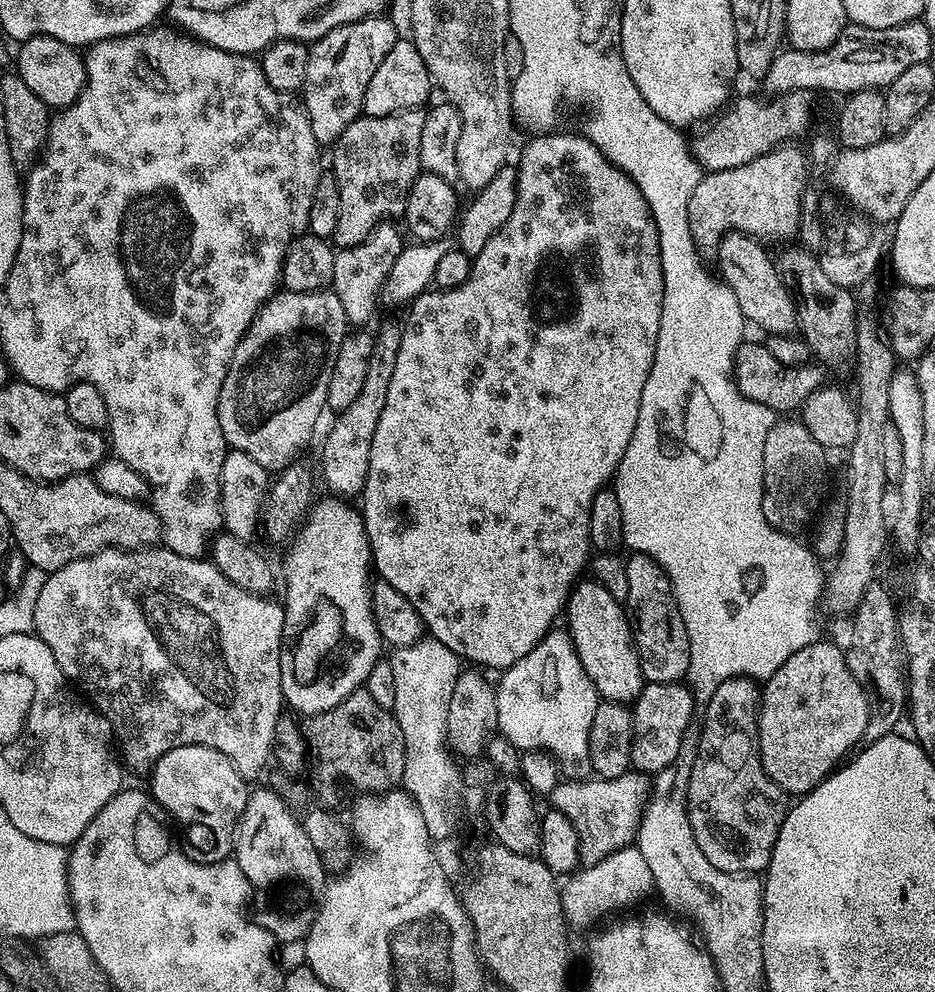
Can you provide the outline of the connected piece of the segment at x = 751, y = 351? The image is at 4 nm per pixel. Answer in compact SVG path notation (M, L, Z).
M741 343L736 351L734 361L734 381L737 390L746 398L754 402L762 402L772 412L777 414L792 414L795 410L803 409L806 398L814 394L814 390L825 383L825 373L819 367L812 368L811 363L803 364L801 368L791 368L780 364L774 354L770 354L767 343L748 344Z

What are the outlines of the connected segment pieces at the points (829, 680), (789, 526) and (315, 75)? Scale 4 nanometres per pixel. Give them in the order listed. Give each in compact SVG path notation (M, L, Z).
M817 638L802 646L798 654L790 654L771 678L763 681L756 718L760 761L785 794L793 792L793 797L799 798L815 790L864 740L870 701L850 674L844 654L841 645Z
M780 418L766 434L766 446L762 449L762 466L764 467L764 497L762 510L766 514L766 522L774 526L779 532L800 534L804 528L804 519L808 520L816 512L820 504L820 495L824 492L824 475L828 472L826 450L814 439L814 434L806 430L806 426L796 418Z
M384 14L366 16L358 22L332 28L321 40L315 41L309 47L306 78L302 89L302 107L308 113L310 130L314 130L317 145L335 145L346 130L346 126L350 126L350 122L354 122L362 115L366 86L370 86L370 78L374 78L374 70L378 70L378 62L382 62L382 58L390 54L390 46L394 46L398 38L395 26L386 17Z

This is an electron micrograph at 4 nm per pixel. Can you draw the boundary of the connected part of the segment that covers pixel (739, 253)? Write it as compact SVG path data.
M744 232L728 233L718 245L721 272L719 275L734 294L734 298L738 298L738 306L749 325L757 324L764 334L791 336L798 328L797 301L789 285L788 288L784 285L785 277L777 261L773 257L771 260L764 248L767 247L754 236L747 236Z

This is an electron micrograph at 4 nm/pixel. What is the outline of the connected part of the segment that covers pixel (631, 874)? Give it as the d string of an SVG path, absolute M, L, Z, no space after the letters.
M629 846L602 858L602 862L589 864L571 873L563 881L560 901L569 925L592 924L611 912L620 912L653 891L652 868L646 866L646 858L642 858L639 848Z

